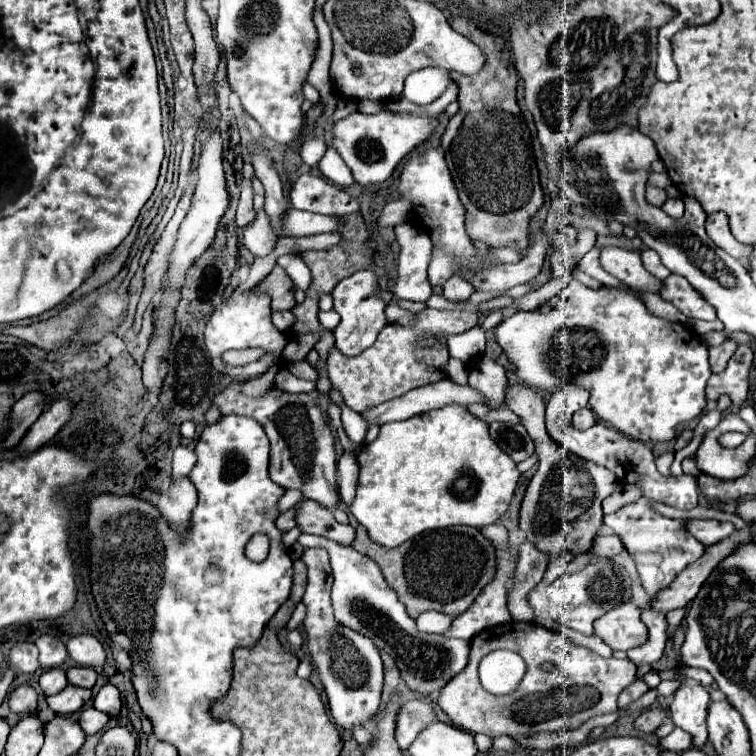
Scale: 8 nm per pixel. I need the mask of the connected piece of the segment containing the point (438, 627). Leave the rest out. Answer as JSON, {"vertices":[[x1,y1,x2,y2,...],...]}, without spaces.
{"vertices":[[426,611,416,619,416,625,422,633,444,633,450,627,452,619,438,611]]}

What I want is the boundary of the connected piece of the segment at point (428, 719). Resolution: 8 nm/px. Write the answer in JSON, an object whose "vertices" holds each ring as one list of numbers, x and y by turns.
{"vertices":[[410,699,402,703,402,709,398,713,398,725,396,725,396,741,400,749,408,749,412,741,418,737,418,733,426,727,438,721,430,699]]}

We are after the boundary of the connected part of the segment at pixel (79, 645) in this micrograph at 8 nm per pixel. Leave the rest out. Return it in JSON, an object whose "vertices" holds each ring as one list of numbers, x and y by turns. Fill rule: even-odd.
{"vertices":[[76,635,68,641,68,655,76,661,80,667,92,667,98,669,106,663,106,651,102,643,94,635]]}

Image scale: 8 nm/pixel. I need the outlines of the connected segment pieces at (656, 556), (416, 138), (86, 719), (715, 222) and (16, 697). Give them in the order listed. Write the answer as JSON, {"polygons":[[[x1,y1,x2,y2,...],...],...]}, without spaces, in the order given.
{"polygons":[[[640,497,638,501,624,505,616,513,604,517,604,525,608,525,622,539,626,551,634,559,642,587,650,595,650,599,666,589,682,569,698,561,698,557,702,557,706,549,702,543,698,543,696,537,690,535,684,519,670,519,660,515,652,509,652,503,654,501,648,497]],[[356,111,334,125,334,147,338,149,348,169,352,171,354,181,360,185,372,185,386,181,394,173,396,165,420,143,424,143,436,127,438,127,436,117,392,113,392,111,366,115]],[[86,707,80,715,80,727,84,729,86,735,94,735,104,729,104,725,110,721,110,717,94,707]],[[722,211,708,215,706,233,720,249,724,249,726,253,730,253,732,257,736,257,740,261,746,261,746,257,752,253,752,247,746,247,734,239,734,235,730,233,730,227,728,227,728,217]],[[20,685,16,687,10,697,10,711,18,713,18,715,32,715,36,713,36,705,38,705,38,693,34,691,32,685]]]}

